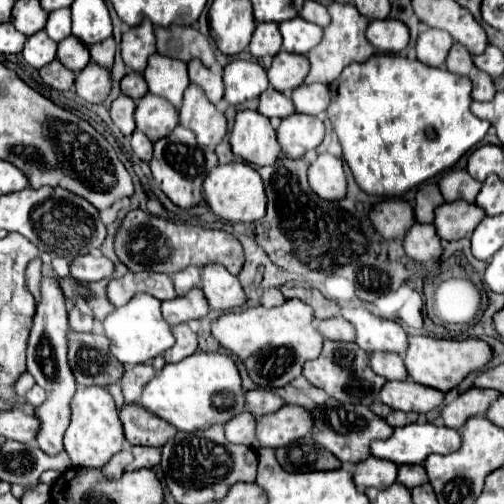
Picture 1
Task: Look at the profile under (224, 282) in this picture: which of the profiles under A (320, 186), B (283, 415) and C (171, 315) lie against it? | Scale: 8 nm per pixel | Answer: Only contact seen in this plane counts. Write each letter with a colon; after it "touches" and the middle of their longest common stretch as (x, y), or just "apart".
A: apart
B: apart
C: touches (205, 297)

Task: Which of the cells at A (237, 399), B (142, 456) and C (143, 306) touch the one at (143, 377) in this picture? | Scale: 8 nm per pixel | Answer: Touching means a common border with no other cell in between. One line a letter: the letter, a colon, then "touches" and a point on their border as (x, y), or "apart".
A: touches (144, 386)
B: apart
C: touches (137, 364)

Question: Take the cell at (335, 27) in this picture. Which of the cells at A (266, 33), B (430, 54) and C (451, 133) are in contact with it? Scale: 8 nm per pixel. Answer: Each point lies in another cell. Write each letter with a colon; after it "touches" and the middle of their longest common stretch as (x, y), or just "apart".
A: apart
B: apart
C: touches (353, 62)

